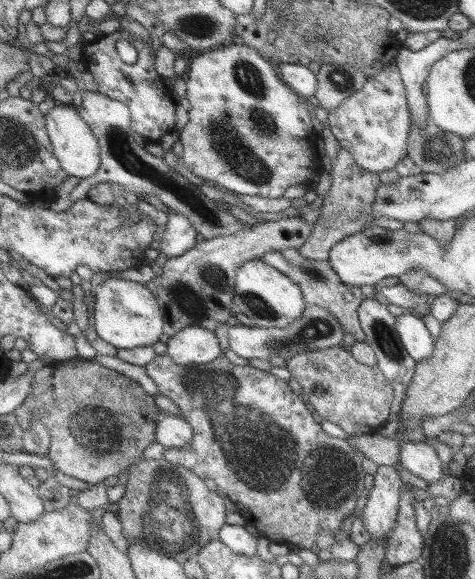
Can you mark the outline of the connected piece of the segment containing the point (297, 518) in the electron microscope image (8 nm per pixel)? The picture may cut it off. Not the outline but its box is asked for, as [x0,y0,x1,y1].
[145,354,366,550]

